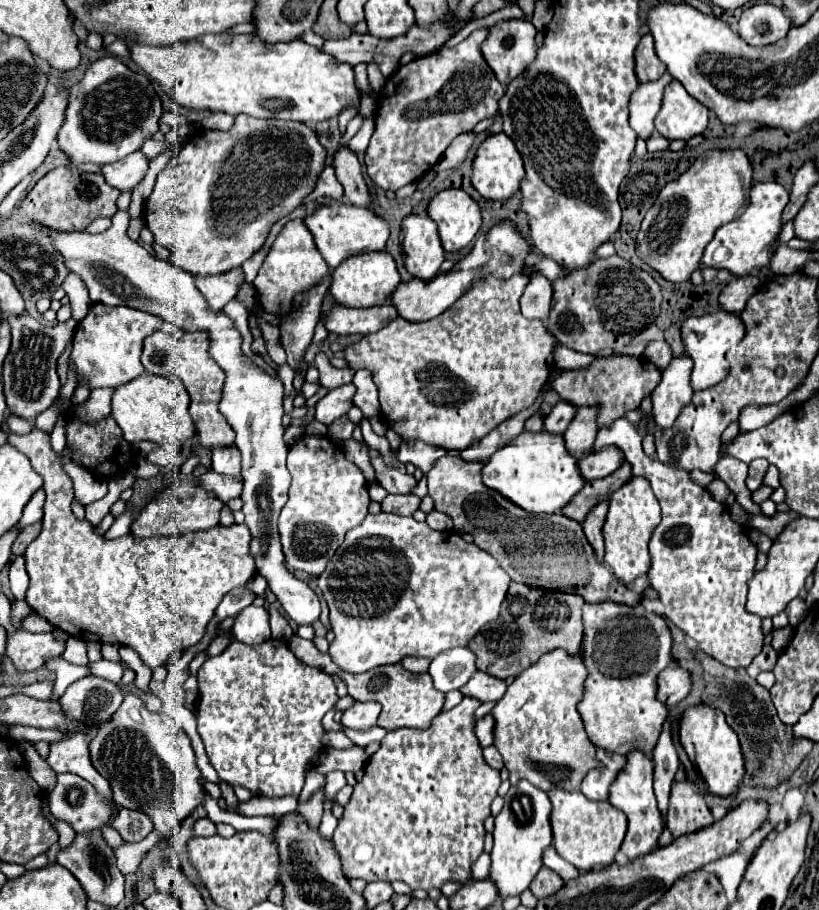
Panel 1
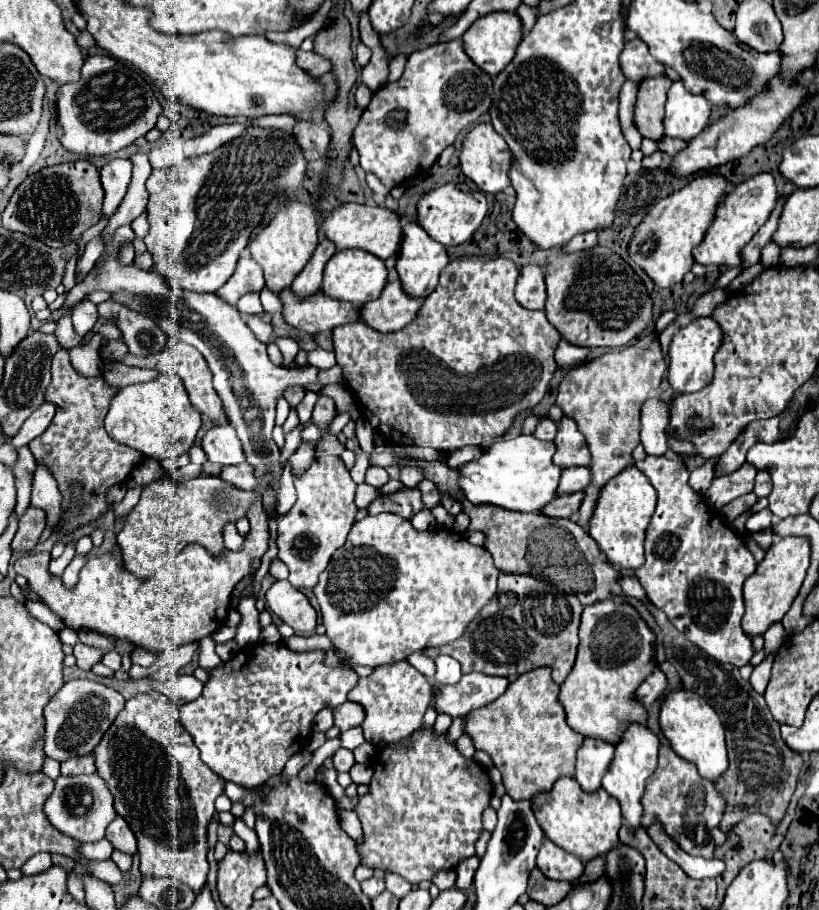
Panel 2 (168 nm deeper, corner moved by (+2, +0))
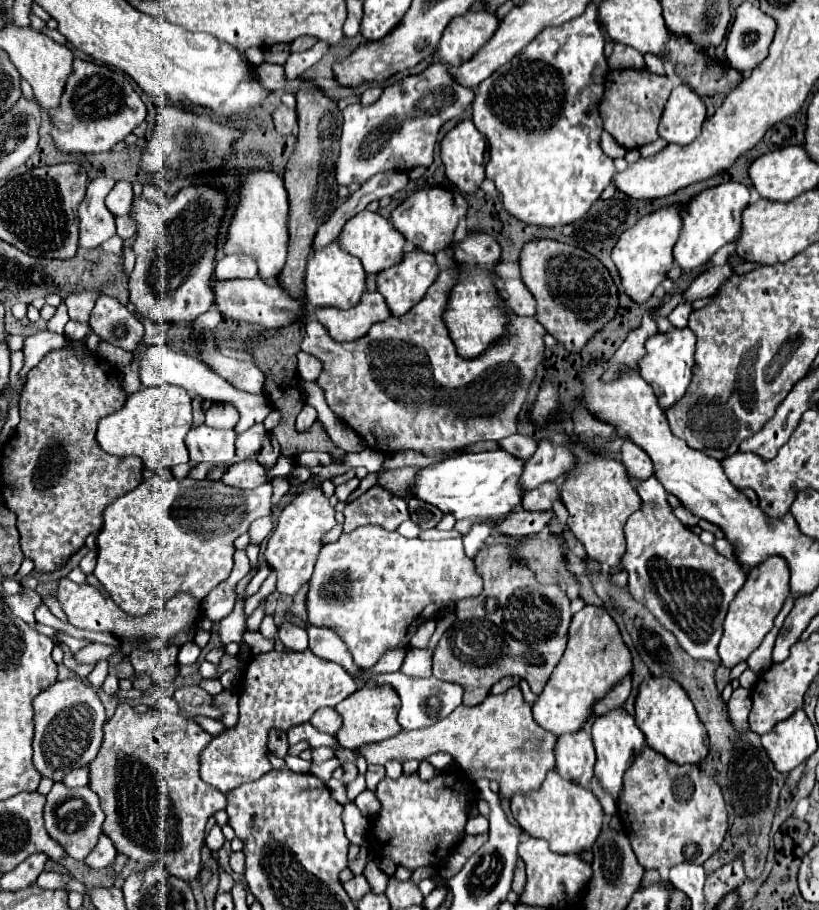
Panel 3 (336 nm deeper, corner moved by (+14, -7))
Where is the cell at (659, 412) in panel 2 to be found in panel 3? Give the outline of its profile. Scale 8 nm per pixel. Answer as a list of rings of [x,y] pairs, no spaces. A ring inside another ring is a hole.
[[[624,441],[622,445],[622,463],[632,481],[646,481],[646,477],[654,475],[650,457],[630,441]]]

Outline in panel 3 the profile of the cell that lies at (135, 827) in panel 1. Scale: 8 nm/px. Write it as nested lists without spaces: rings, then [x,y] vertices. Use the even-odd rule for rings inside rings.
[[[102,833],[102,837],[98,839],[98,845],[90,851],[90,855],[84,859],[84,863],[90,869],[104,869],[114,861],[114,857],[116,857],[116,849],[110,843],[110,839],[104,837],[104,833]]]

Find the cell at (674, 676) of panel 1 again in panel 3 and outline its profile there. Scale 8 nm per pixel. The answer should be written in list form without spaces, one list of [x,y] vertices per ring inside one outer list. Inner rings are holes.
[[[624,677],[622,681],[618,681],[618,685],[614,685],[614,689],[610,689],[610,693],[606,693],[606,697],[602,697],[600,701],[594,703],[594,715],[604,715],[610,709],[618,709],[624,705],[624,701],[628,699],[632,689],[630,677]]]

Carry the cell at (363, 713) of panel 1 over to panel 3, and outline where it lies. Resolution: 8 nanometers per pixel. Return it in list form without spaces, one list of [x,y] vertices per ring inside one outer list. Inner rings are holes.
[[[324,707],[324,709],[318,709],[318,711],[314,713],[314,717],[310,717],[310,723],[312,723],[316,729],[334,735],[334,733],[340,729],[342,719],[340,719],[340,715],[338,715],[334,709]]]

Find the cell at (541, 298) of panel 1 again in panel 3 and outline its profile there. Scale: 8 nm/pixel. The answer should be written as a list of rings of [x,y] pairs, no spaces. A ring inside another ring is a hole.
[[[510,279],[504,283],[506,291],[506,303],[512,309],[514,315],[530,317],[536,313],[536,301],[522,279]]]

